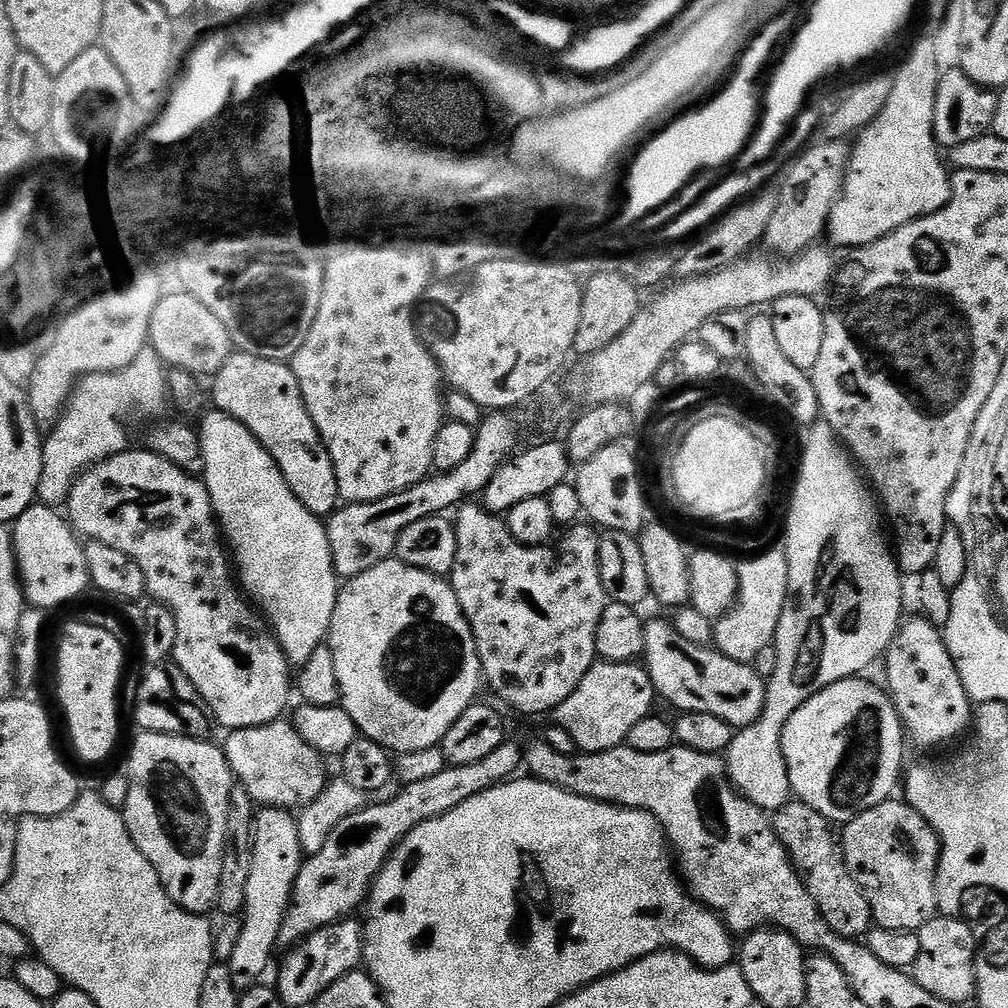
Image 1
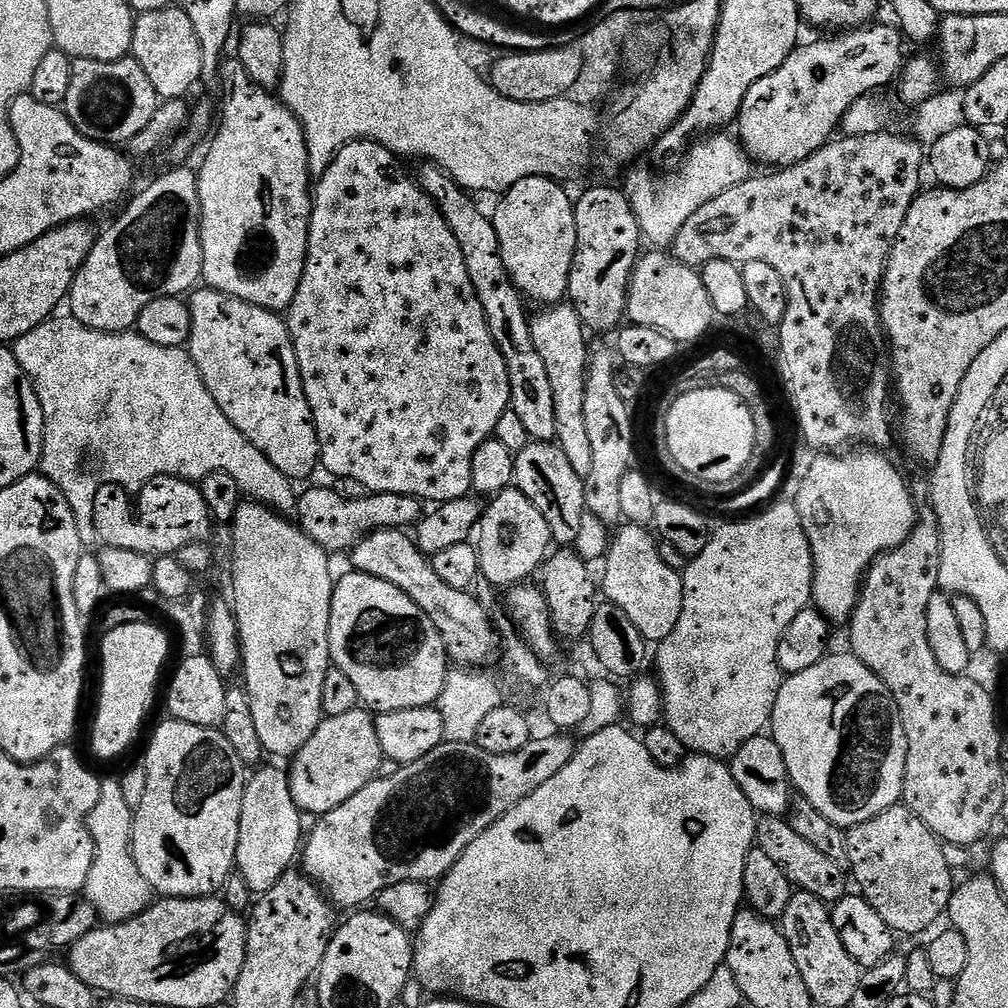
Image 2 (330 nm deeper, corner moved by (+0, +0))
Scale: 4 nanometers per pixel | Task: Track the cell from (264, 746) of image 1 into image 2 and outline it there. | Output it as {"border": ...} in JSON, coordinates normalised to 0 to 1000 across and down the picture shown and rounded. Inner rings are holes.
{"border":[[[355,701],[347,704],[347,708],[324,711],[318,714],[315,724],[312,724],[312,732],[289,751],[286,775],[292,796],[299,806],[307,805],[319,811],[339,800],[339,796],[347,796],[359,780],[374,773],[379,753],[381,745],[375,736],[375,724],[368,705]]]}

